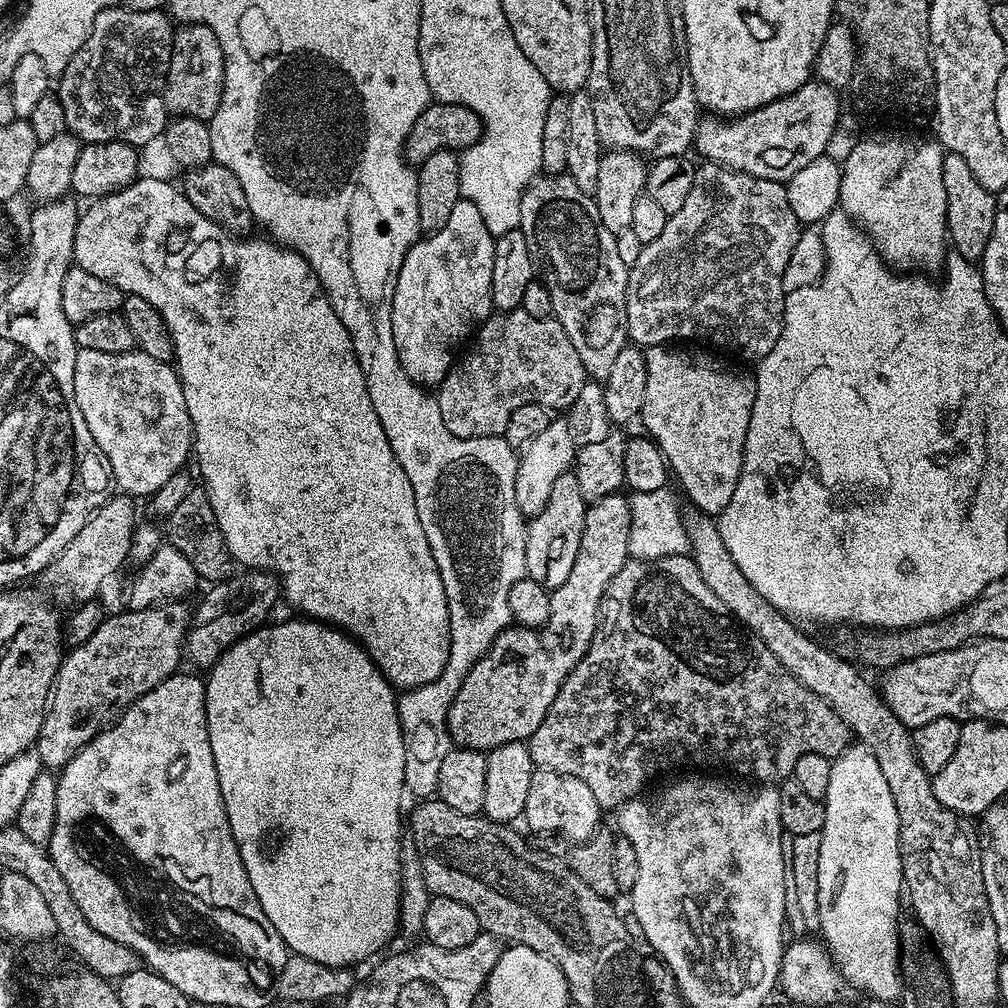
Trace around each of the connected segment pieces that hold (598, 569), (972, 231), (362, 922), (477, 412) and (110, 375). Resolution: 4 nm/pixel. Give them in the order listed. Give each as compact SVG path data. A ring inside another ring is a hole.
M627 495L607 496L585 511L582 542L574 558L574 568L562 586L551 589L547 623L537 629L505 628L480 661L464 675L448 706L446 732L452 735L453 745L487 753L512 740L527 741L534 730L538 730L568 671L584 657L592 640L604 588L629 557L630 530Z
M948 152L942 162L942 186L946 186L948 234L955 255L963 260L983 261L996 222L997 197L988 192L978 178L974 178L970 166L966 166L964 159L958 158L958 154L953 152Z
M296 618L300 620L284 620L281 624L269 623L267 626L257 627L247 636L235 640L228 647L216 663L212 665L204 680L204 705L206 706L206 726L210 734L210 750L214 750L214 770L218 770L218 786L222 790L222 802L226 806L226 818L230 818L230 830L234 834L234 842L238 842L238 854L242 854L242 866L246 866L246 878L250 878L250 886L254 886L254 894L258 894L258 902L262 902L262 910L270 922L274 922L274 930L283 938L289 953L305 956L314 962L322 962L331 968L351 969L351 964L360 964L371 952L376 952L400 928L400 795L405 795L404 787L404 739L400 734L400 719L396 713L398 703L397 693L391 684L377 668L375 662L369 658L367 652L341 629L331 627L323 622Z
M522 310L507 313L504 325L497 332L488 332L472 348L464 365L453 367L448 377L438 386L435 393L442 410L443 421L455 436L503 436L510 422L510 414L518 406L540 404L549 410L564 408L573 403L586 383L584 363L576 344L568 337L564 327L554 318L530 318Z
M81 348L74 358L74 398L82 418L100 447L100 453L108 462L108 470L121 493L133 498L151 497L158 481L175 476L190 460L194 448L192 419L188 417L184 401L184 387L171 363L150 358L150 354L139 350L122 354L106 354L102 350Z

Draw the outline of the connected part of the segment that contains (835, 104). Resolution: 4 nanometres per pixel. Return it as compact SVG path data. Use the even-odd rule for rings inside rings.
M812 82L799 88L790 96L783 96L780 100L770 102L766 106L746 112L735 118L701 119L696 125L695 151L704 155L705 161L722 164L726 168L735 168L738 172L745 172L758 178L787 182L791 176L798 174L802 166L814 162L814 158L825 155L827 144L840 124L842 110L837 89L829 87L823 82Z

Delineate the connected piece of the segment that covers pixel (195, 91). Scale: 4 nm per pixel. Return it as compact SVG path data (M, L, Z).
M189 23L175 41L175 55L168 65L168 84L164 88L164 101L173 117L189 116L205 122L214 118L222 102L224 89L224 55L218 38L204 24Z

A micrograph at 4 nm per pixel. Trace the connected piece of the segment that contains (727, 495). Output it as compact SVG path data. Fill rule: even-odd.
M652 346L647 349L648 382L646 384L646 398L642 409L643 431L651 436L659 446L664 459L667 461L671 475L680 479L684 492L697 504L695 506L701 513L709 517L719 517L720 512L734 498L734 486L738 486L738 478L742 474L742 462L744 461L744 447L746 446L746 430L750 426L750 414L754 410L754 398L756 397L756 378L751 371L743 372L724 360L715 360L708 352L691 352L688 346Z

